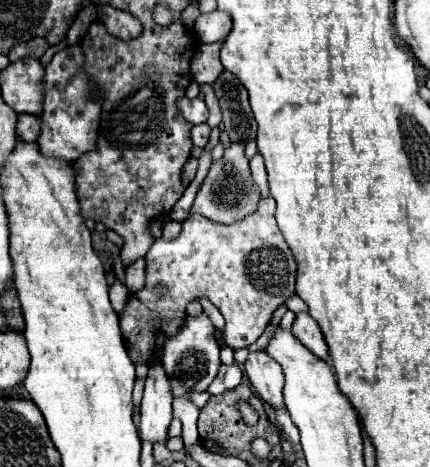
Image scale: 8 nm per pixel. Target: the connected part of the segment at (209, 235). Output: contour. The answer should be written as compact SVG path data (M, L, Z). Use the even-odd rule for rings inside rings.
M268 196L260 202L258 212L230 226L216 224L202 216L190 216L186 222L182 222L182 232L178 238L174 240L158 238L152 244L152 248L146 254L146 288L136 294L130 294L126 308L120 316L120 328L124 340L132 346L130 358L134 362L140 358L144 358L146 362L154 362L160 354L164 340L168 340L172 334L180 330L180 324L186 318L186 304L198 300L200 296L206 296L224 316L226 320L224 340L232 350L248 348L262 336L272 318L272 312L294 294L296 284L296 260L276 224L274 208L276 204L272 196ZM158 284L166 288L166 294L158 294L156 290Z

